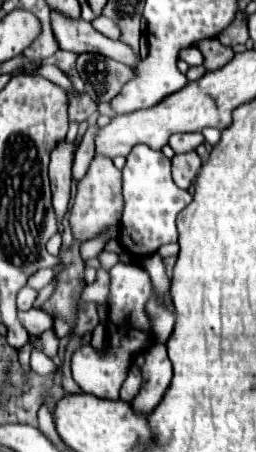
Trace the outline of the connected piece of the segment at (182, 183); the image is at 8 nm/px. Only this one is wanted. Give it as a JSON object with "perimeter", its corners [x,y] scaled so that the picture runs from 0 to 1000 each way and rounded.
{"perimeter":[[[727,336],[727,341],[688,341],[672,350],[672,394],[680,403],[711,416],[734,420],[750,398],[766,394],[789,358],[766,336]]]}

